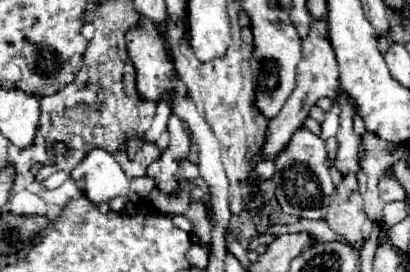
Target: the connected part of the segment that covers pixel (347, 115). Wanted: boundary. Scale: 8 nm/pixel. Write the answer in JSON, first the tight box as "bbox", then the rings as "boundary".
{"bbox":[333,96,359,174],"boundary":[[[337,96],[333,102],[341,106],[341,120],[339,120],[339,130],[335,138],[339,140],[339,150],[337,150],[337,160],[335,166],[341,170],[341,174],[357,174],[359,164],[357,164],[357,152],[359,152],[359,136],[353,132],[353,106],[347,102],[345,96]]]}

